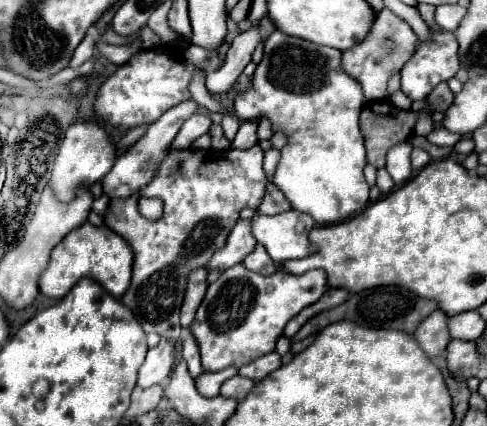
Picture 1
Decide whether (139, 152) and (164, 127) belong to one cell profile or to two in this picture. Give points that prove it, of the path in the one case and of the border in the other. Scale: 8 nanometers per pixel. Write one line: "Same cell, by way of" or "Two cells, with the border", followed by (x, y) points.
Same cell, by way of (152, 143)

